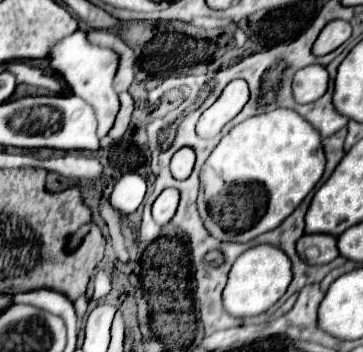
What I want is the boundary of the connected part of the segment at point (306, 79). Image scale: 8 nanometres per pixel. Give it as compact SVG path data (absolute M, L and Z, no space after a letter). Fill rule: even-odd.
M308 65L294 75L294 99L298 103L312 103L328 91L328 69L326 65Z

